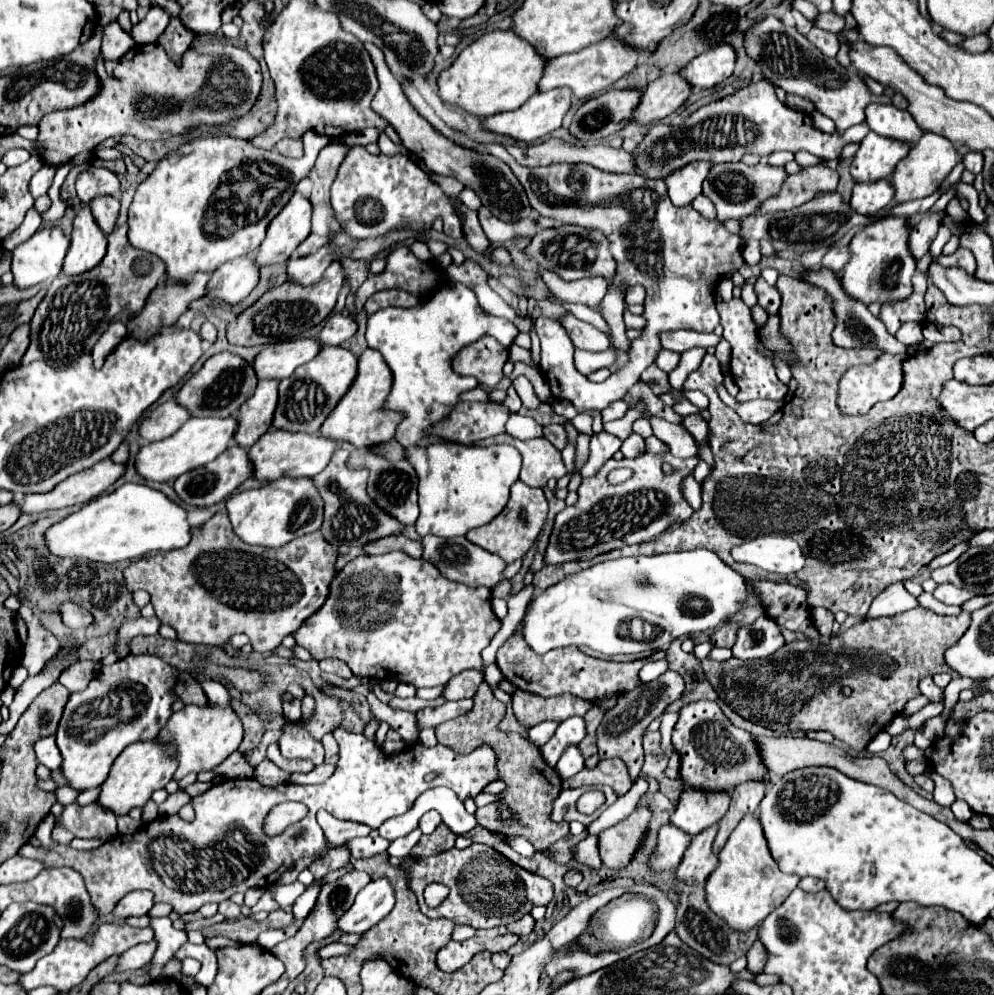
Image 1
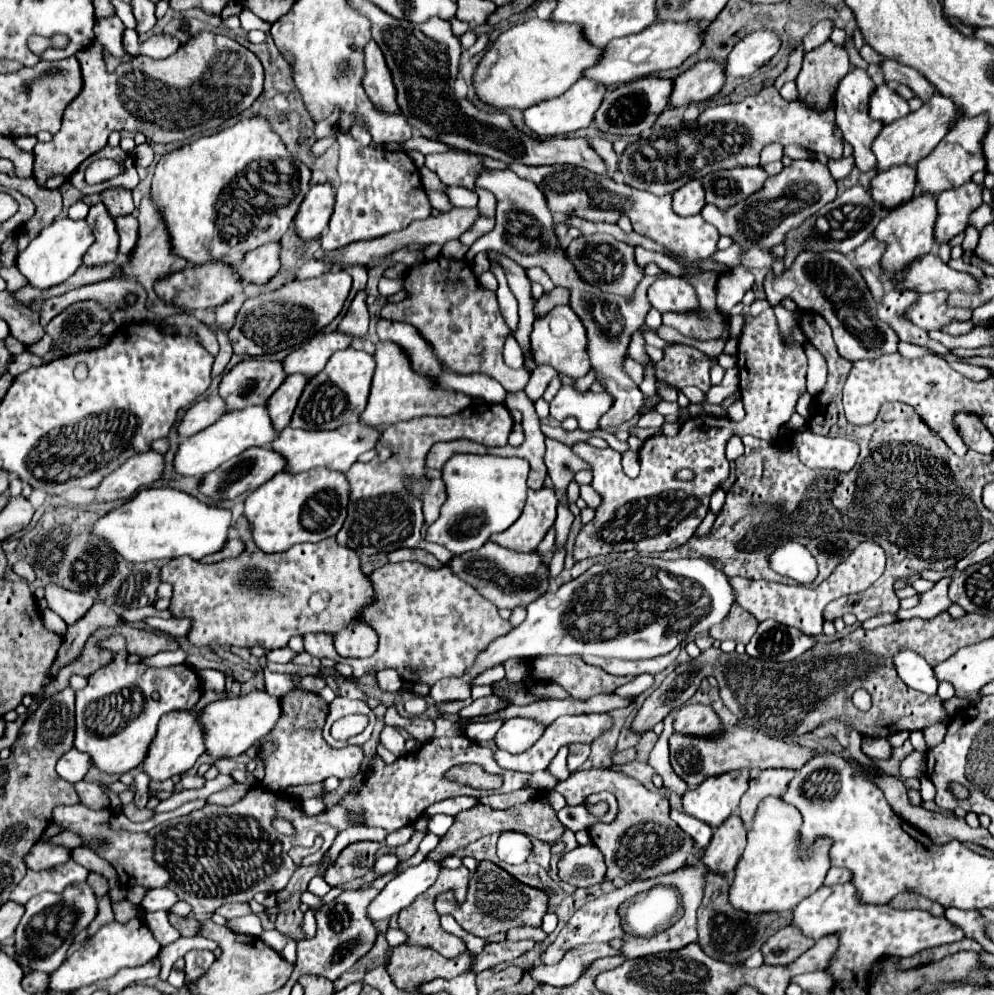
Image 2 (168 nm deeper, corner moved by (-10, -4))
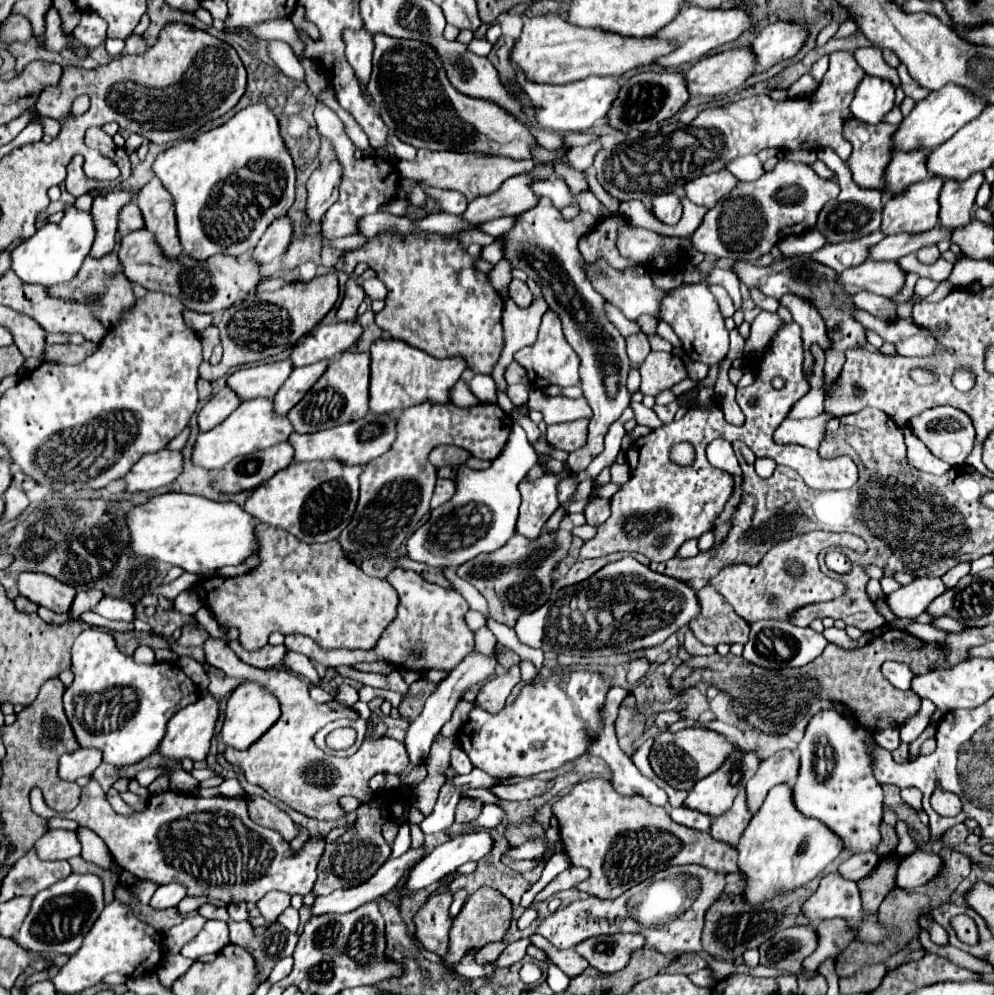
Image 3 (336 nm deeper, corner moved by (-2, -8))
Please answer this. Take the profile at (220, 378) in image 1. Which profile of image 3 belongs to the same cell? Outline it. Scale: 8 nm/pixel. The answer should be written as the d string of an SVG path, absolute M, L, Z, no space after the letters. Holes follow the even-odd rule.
M292 360L252 366L228 376L228 386L234 388L234 392L238 392L242 400L272 398L278 392L278 388L286 382L292 370Z

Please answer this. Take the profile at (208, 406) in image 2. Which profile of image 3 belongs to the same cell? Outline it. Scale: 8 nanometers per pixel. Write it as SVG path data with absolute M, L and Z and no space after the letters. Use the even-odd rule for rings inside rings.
M224 386L220 392L216 392L206 406L202 408L202 412L198 414L198 426L200 432L208 432L214 426L218 426L220 422L224 422L238 406L240 406L240 396L236 392L232 392L228 386Z

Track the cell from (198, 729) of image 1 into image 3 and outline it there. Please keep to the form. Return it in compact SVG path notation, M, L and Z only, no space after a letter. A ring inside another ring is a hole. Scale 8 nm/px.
M242 682L228 698L228 706L226 706L226 718L224 718L224 726L220 730L220 736L224 740L226 746L238 748L238 750L246 750L250 748L264 732L268 732L268 728L280 718L280 702L278 698L266 690L262 684L258 682Z

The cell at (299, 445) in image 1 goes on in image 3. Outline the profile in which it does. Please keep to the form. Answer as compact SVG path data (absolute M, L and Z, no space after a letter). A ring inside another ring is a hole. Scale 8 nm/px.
M368 412L364 418L354 420L350 424L334 426L330 430L320 430L314 434L290 434L290 444L294 446L296 454L294 458L300 462L312 462L312 460L340 460L344 464L368 464L370 460L386 454L394 440L396 440L396 424L398 416L396 414L376 414Z

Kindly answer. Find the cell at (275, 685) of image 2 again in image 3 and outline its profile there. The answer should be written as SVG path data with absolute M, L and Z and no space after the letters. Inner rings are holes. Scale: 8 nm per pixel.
M230 640L228 646L236 652L236 656L238 656L242 662L246 662L246 664L250 664L250 666L256 666L256 668L282 666L282 664L284 664L284 656L286 656L286 652L288 652L284 644L280 644L280 646L270 646L270 644L266 644L264 648L254 650L254 652L244 650L244 648L238 644L238 640Z

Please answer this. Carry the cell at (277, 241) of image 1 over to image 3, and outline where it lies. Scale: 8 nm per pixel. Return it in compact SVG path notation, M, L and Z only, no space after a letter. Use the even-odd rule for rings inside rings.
M332 160L328 166L316 168L308 180L308 216L312 222L320 222L326 210L338 200L338 188L342 178L342 166Z

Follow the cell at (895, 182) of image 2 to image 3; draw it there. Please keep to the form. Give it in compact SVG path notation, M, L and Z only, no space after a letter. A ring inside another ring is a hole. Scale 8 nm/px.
M916 148L914 152L896 152L886 168L886 192L890 194L896 194L900 190L904 190L906 186L914 184L914 182L920 182L920 180L926 180L928 178L928 168L926 168L926 162L928 162L928 156L930 156L930 148Z

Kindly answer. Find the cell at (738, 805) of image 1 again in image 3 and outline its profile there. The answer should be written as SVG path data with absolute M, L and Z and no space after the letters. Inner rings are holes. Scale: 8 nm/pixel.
M782 750L782 752L772 754L770 758L766 758L760 764L756 776L746 784L750 812L754 814L760 808L760 804L764 802L764 798L768 796L772 786L794 784L796 776L798 776L798 768L800 768L800 762L790 750Z

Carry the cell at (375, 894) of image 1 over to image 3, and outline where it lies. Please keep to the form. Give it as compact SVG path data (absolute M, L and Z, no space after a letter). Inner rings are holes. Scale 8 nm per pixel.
M486 830L466 832L436 846L422 862L418 862L406 878L402 898L410 892L424 888L454 874L466 862L478 862L492 852L492 836Z

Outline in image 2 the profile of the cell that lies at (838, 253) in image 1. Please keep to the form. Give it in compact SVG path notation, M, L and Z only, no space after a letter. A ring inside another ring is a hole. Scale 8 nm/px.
M868 238L854 250L854 262L858 264L858 268L876 268L880 258L882 258L882 244L878 244L874 238Z

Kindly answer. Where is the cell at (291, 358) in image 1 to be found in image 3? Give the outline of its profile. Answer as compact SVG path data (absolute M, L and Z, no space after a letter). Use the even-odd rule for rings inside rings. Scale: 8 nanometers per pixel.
M354 322L318 324L308 332L290 354L294 366L308 366L320 360L332 360L346 352L362 336L362 326Z

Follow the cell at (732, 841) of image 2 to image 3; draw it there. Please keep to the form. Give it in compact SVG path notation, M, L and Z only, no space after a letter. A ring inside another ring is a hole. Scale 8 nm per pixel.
M740 792L734 798L734 804L730 810L726 810L722 816L718 816L716 820L712 820L712 828L710 834L714 834L714 838L728 842L728 844L738 844L738 838L742 836L744 828L748 826L752 814L746 806L746 792Z

